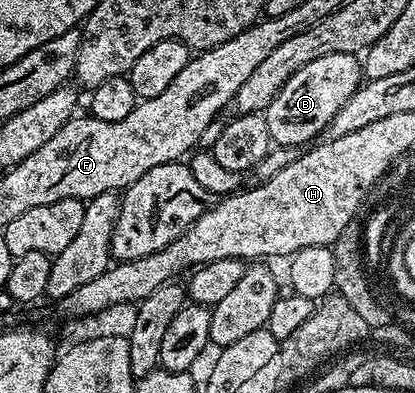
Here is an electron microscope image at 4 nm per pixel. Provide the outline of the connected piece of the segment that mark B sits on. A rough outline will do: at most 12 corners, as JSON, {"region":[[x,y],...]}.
{"region":[[353,54],[306,62],[262,119],[308,146],[362,83]]}

